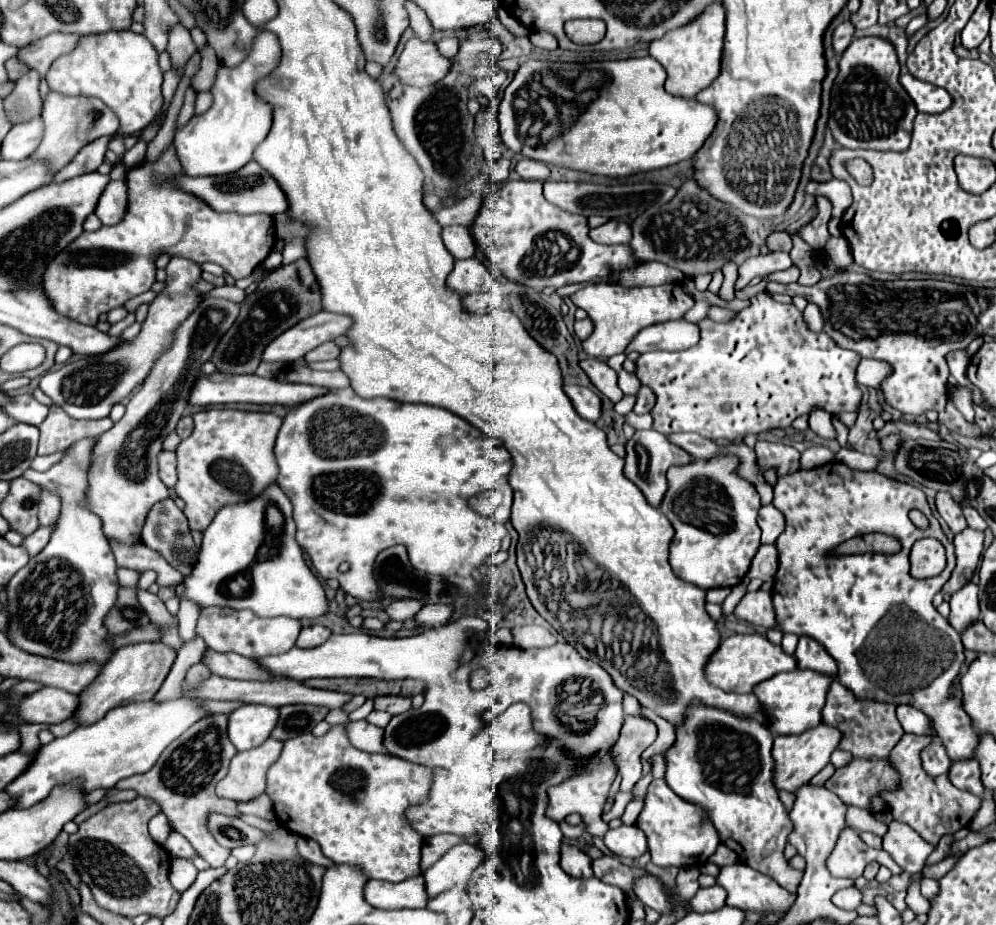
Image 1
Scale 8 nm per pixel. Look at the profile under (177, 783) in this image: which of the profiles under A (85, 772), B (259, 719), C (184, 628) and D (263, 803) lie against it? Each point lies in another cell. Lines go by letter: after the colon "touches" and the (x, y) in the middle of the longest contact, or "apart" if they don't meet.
A: touches (163, 751)
B: touches (227, 735)
C: apart
D: touches (237, 807)

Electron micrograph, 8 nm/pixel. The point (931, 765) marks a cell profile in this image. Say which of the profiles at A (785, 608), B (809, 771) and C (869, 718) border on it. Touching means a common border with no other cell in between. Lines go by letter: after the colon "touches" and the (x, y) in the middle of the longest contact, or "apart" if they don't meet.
A: touches (944, 748)
B: apart
C: apart

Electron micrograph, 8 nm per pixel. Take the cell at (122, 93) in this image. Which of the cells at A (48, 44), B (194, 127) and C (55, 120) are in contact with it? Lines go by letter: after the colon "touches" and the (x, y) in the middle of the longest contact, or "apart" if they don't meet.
A: touches (63, 55)
B: apart
C: touches (93, 97)

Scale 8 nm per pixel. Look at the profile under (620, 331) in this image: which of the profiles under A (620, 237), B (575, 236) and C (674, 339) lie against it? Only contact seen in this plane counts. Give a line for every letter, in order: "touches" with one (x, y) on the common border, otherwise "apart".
A: apart
B: touches (598, 280)
C: touches (649, 326)

